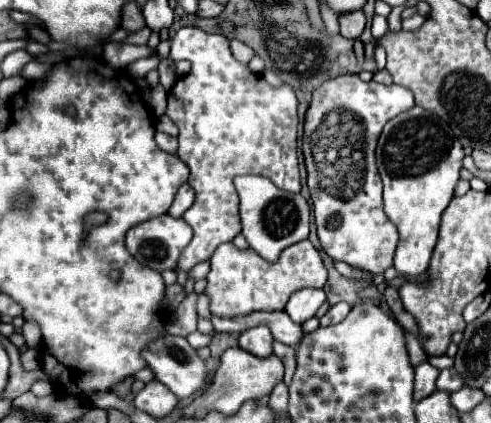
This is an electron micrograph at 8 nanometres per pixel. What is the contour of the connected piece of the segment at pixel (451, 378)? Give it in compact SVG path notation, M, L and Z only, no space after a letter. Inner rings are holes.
M443 369L437 377L437 389L439 391L447 391L447 393L453 393L457 391L459 387L463 387L463 379L459 377L459 373L455 369Z

